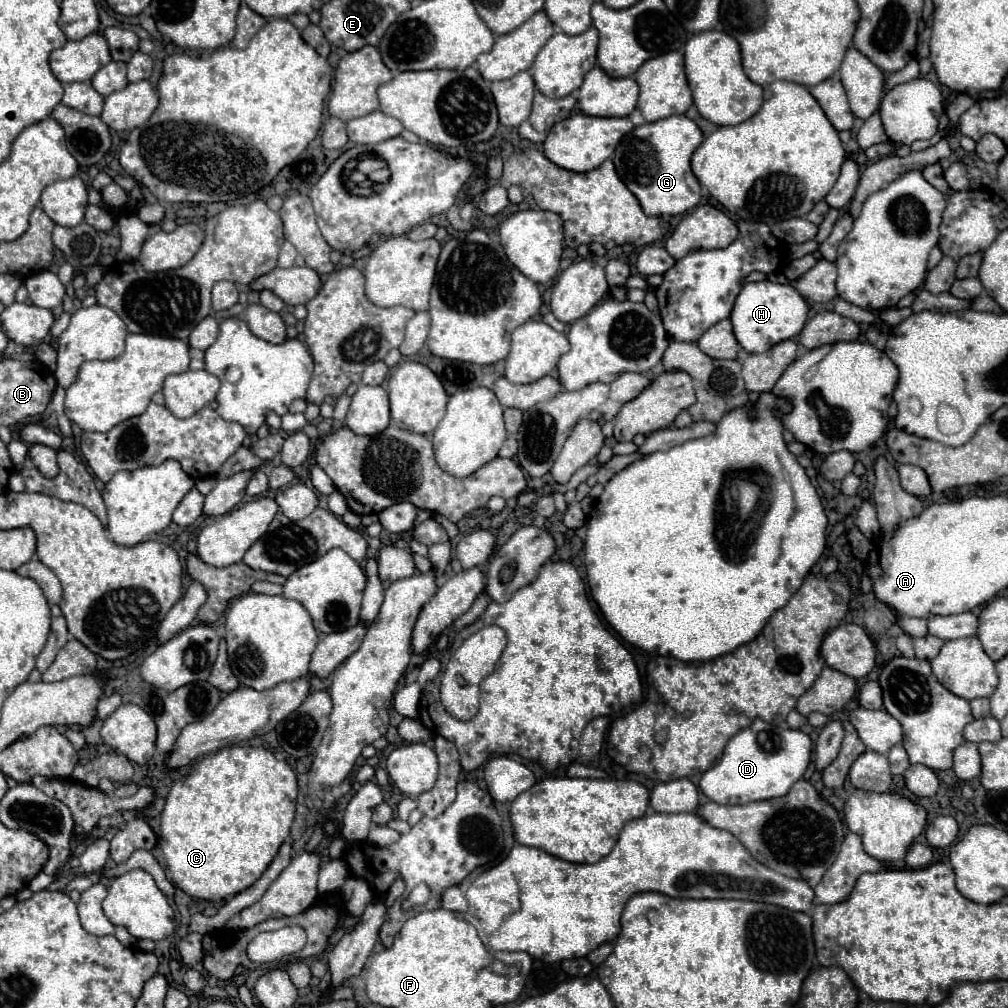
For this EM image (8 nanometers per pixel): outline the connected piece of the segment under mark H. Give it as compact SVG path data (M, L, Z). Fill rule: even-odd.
M761 280L761 282L749 282L741 288L729 318L735 330L735 338L743 350L767 352L777 342L795 338L807 320L807 312L809 312L809 306L805 298L791 284Z

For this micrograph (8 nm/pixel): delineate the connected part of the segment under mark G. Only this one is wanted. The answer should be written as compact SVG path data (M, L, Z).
M685 114L669 116L627 132L615 154L613 164L621 182L635 194L641 208L649 216L683 215L701 200L701 186L691 172L691 154L703 142L703 132Z

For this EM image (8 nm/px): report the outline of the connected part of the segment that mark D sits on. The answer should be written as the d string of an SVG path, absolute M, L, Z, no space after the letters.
M757 718L749 728L741 730L727 742L721 760L701 776L699 788L717 804L747 804L781 798L803 778L811 762L811 746L811 738L805 732L779 728Z

